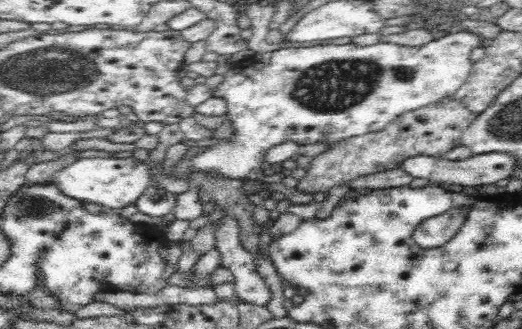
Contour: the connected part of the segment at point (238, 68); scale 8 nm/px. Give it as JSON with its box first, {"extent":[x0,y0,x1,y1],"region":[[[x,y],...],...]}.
{"extent":[174,31,482,180],"region":[[[467,31],[455,32],[455,34],[449,34],[449,36],[443,36],[439,40],[433,40],[425,45],[419,45],[419,48],[413,48],[413,46],[397,46],[397,44],[389,44],[389,42],[379,42],[379,44],[373,44],[373,46],[365,46],[365,48],[359,48],[355,44],[343,44],[343,46],[333,46],[333,44],[327,44],[327,46],[303,46],[303,48],[287,48],[287,46],[281,46],[281,50],[275,50],[275,52],[265,52],[265,54],[252,54],[249,53],[245,60],[239,61],[232,66],[232,69],[224,74],[223,81],[218,85],[216,89],[212,90],[212,96],[223,99],[226,102],[226,114],[231,121],[233,128],[233,137],[230,139],[222,139],[222,142],[217,142],[213,146],[206,146],[198,155],[185,159],[182,157],[177,164],[175,164],[174,178],[183,178],[187,180],[193,172],[210,172],[211,174],[218,174],[223,178],[240,178],[241,180],[247,180],[247,174],[255,168],[259,168],[260,164],[263,164],[263,157],[266,152],[277,144],[283,144],[285,141],[295,142],[299,146],[305,146],[305,144],[315,144],[315,142],[327,142],[327,144],[335,144],[335,142],[345,141],[349,138],[361,136],[361,134],[367,134],[369,132],[379,132],[383,130],[390,122],[393,122],[397,117],[401,116],[403,112],[409,112],[417,110],[421,106],[427,106],[431,102],[439,102],[447,96],[453,97],[453,94],[457,92],[465,84],[473,62],[471,62],[471,52],[479,47],[479,43],[482,40],[477,34],[473,34]]]}

